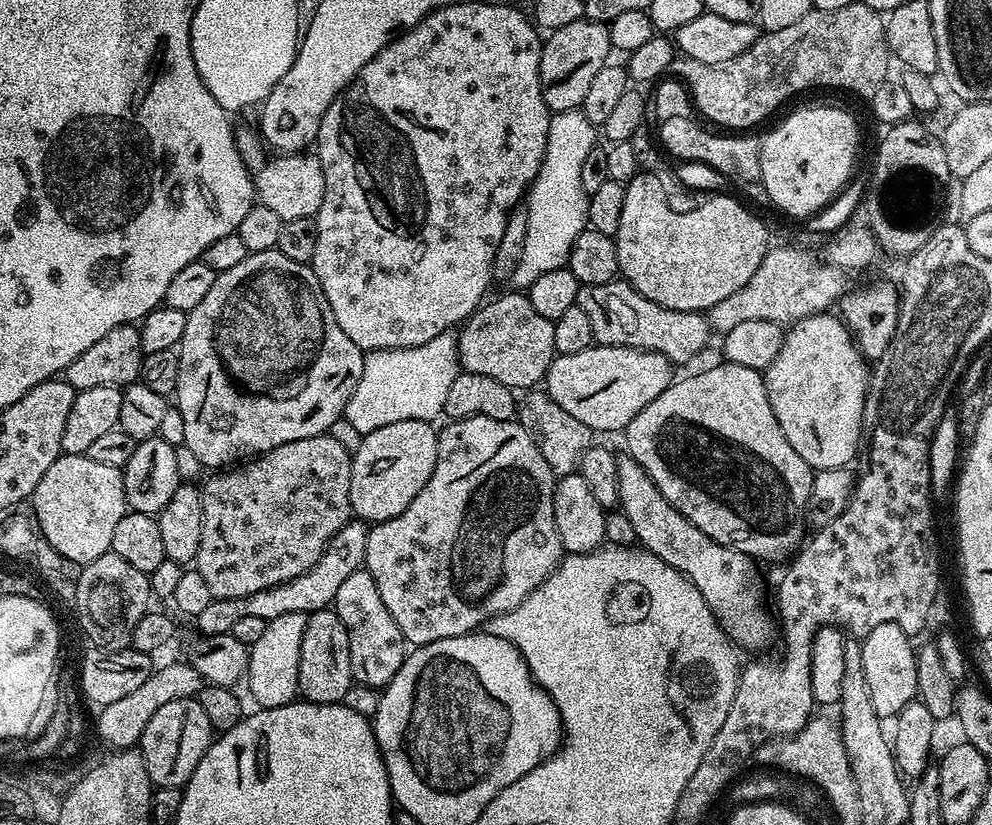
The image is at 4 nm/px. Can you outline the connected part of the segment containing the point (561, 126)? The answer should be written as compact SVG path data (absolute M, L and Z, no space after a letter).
M583 111L557 112L552 116L544 161L526 193L526 250L518 266L514 266L510 281L513 289L526 290L538 282L542 274L567 265L574 238L578 238L578 234L588 224L589 193L582 190L582 162L597 144L597 125L591 124Z

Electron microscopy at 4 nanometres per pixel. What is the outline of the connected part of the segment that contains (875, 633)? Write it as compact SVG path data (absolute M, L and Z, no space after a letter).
M897 624L874 626L874 630L870 630L870 634L863 637L861 643L862 666L865 667L870 699L879 717L895 718L911 700L917 699L916 653L913 637L906 635Z

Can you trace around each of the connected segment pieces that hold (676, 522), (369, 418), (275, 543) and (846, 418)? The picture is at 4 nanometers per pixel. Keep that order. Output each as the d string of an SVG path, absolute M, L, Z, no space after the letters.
M627 454L621 455L617 462L617 494L619 509L624 511L626 518L630 518L631 524L634 525L634 534L639 547L662 558L662 562L666 562L666 566L674 566L674 570L682 573L695 586L698 594L702 594L706 606L710 606L710 610L716 615L720 627L724 629L725 637L733 645L739 646L741 649L743 649L742 647L749 648L752 654L763 653L760 652L763 648L771 646L772 639L775 641L778 636L778 624L773 613L771 611L768 613L764 609L764 596L760 593L759 582L756 581L758 564L753 557L747 556L745 552L734 550L730 546L722 546L718 542L714 542L714 538L702 534L702 530L698 530L698 526L691 524L677 508L670 506L670 502L666 502L662 490L658 490L658 486L654 486L654 482L646 474L646 470L642 470L642 466L638 466L636 459Z
M451 331L438 334L438 338L430 338L430 342L422 342L422 346L414 346L413 348L387 348L386 350L374 350L367 353L362 366L362 378L358 382L358 386L354 390L354 394L350 398L350 402L344 407L343 419L348 420L348 424L361 437L370 434L374 430L378 430L382 426L390 426L390 422L406 422L407 420L427 420L435 421L435 416L438 417L443 413L446 406L446 394L450 391L450 385L454 383L454 378L462 371L460 367L460 355L456 349L457 337Z
M332 434L323 436L311 436L310 438L298 438L298 442L286 442L282 446L278 446L274 450L265 452L264 455L249 459L247 462L241 463L239 466L229 467L227 470L217 471L209 478L205 484L202 484L200 497L202 498L202 542L198 542L198 554L194 561L194 570L198 574L202 574L202 579L210 585L210 594L213 600L229 600L230 598L242 598L243 596L253 596L259 592L265 592L268 588L273 588L279 584L288 584L294 578L298 578L302 574L306 574L306 570L310 570L314 566L314 562L318 562L318 558L326 550L326 546L334 538L334 534L338 534L338 530L342 530L342 526L347 524L350 517L353 515L352 507L350 506L350 470L352 469L352 452L340 440L335 440Z
M826 311L797 320L795 324L787 329L784 345L778 354L778 358L774 358L770 367L763 369L762 375L766 386L766 394L770 398L770 406L774 410L774 418L778 418L778 426L782 426L782 434L786 434L786 442L790 442L790 446L794 446L794 450L798 450L798 458L802 458L802 462L806 462L809 468L813 470L819 470L821 468L846 468L853 463L851 460L855 461L857 459L862 448L864 399L868 393L870 364L858 350L856 341L852 339L852 333L848 331L848 325L844 323L839 315Z

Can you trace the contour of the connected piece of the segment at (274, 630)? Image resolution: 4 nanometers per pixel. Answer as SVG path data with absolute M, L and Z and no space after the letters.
M309 613L282 614L282 618L268 621L266 631L247 649L248 669L246 683L248 692L257 700L260 708L277 708L293 703L297 699L300 683L300 655L302 654L302 636L306 634L306 622Z

